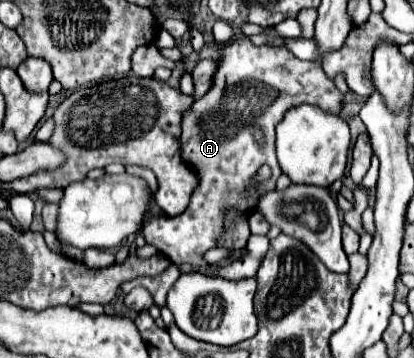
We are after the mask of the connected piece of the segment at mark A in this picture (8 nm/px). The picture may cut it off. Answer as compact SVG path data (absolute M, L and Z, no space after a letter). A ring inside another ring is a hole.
M247 36L233 40L221 54L211 90L195 100L191 110L183 114L183 158L199 172L201 182L193 192L187 212L173 218L151 218L143 226L147 244L157 246L173 264L193 264L207 276L213 276L217 266L209 266L203 260L203 254L209 248L215 248L223 234L223 210L229 206L239 212L253 212L257 196L275 188L275 180L281 174L275 156L275 126L283 120L285 112L299 104L319 104L319 108L329 110L331 114L339 114L343 108L343 94L339 94L319 62L303 62L285 48L253 46ZM257 124L265 130L267 142L263 146L255 144L251 134ZM263 164L271 166L271 178L257 184L253 198L245 198L247 190L253 186L253 176Z

